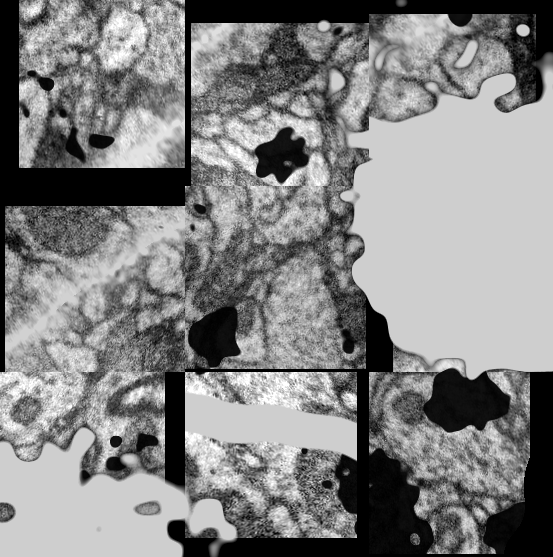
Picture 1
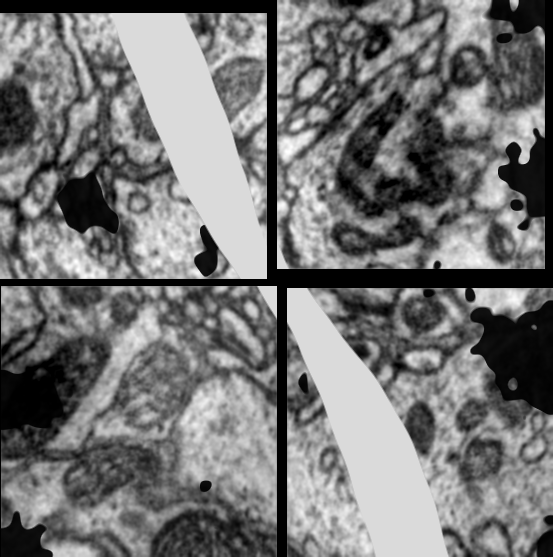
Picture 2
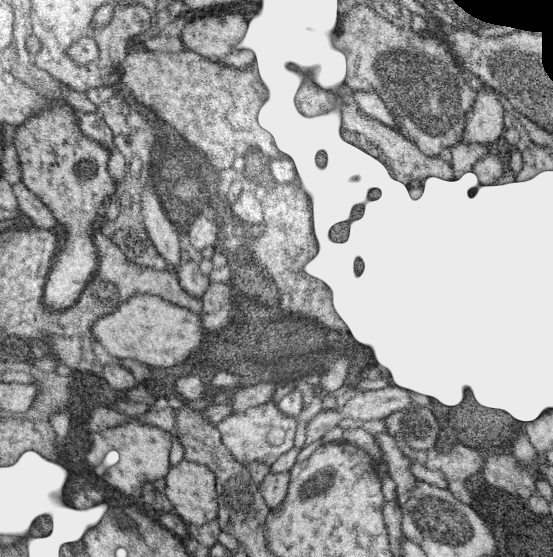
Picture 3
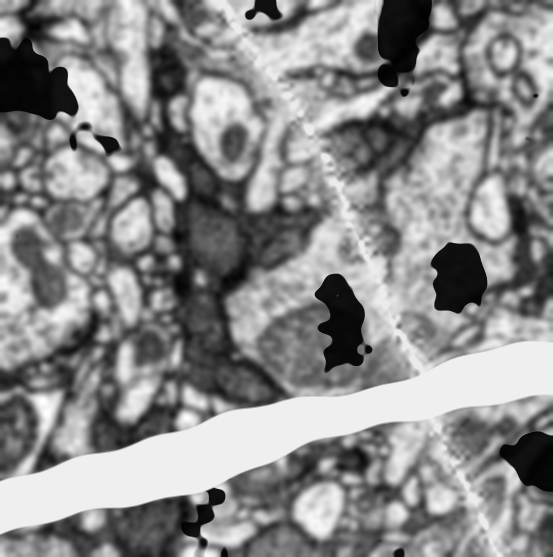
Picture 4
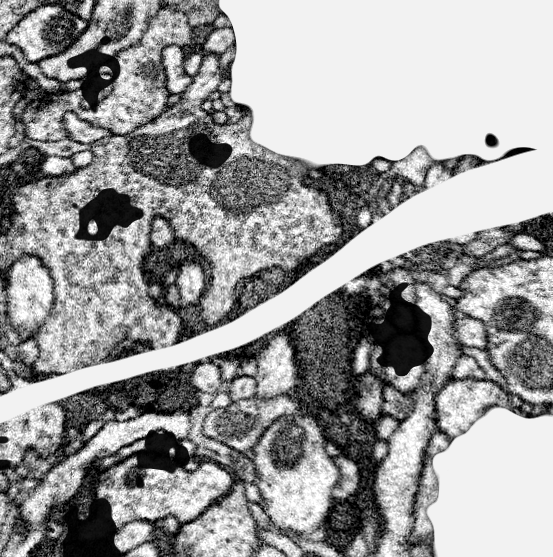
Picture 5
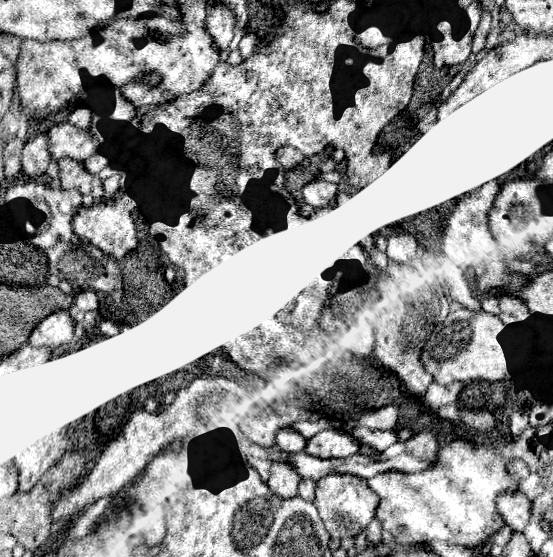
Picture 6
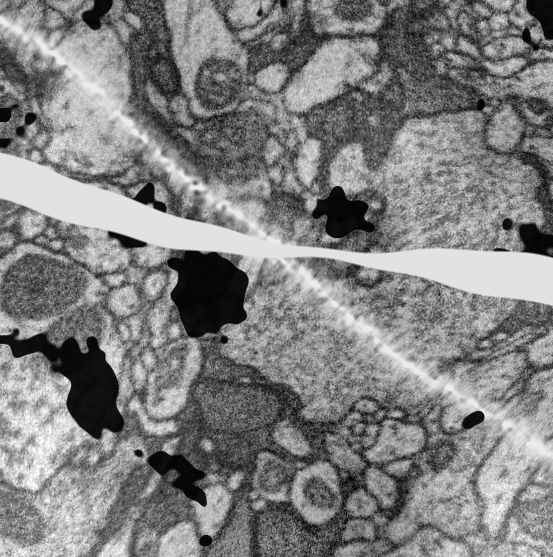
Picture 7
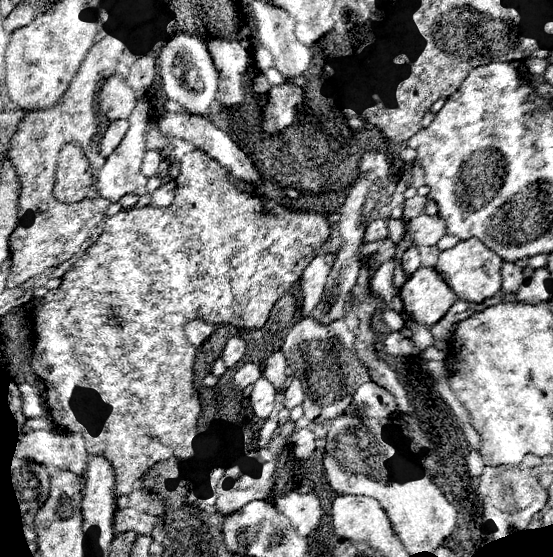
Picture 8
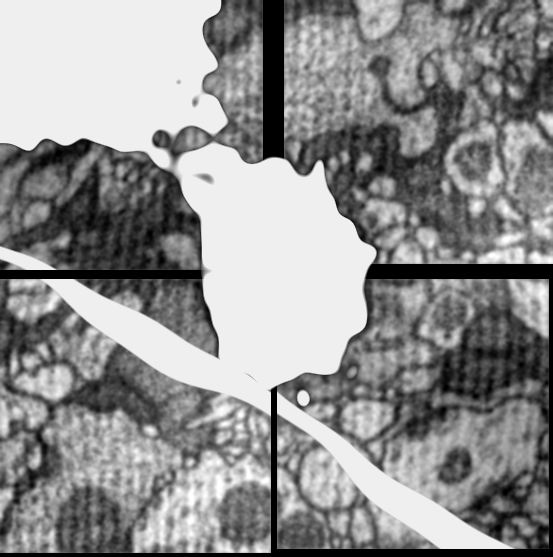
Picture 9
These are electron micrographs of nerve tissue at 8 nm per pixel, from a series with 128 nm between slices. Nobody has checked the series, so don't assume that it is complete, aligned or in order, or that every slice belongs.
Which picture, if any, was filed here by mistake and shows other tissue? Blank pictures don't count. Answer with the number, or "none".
2

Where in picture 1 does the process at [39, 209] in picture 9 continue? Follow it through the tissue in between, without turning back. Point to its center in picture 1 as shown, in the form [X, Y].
[96, 308]

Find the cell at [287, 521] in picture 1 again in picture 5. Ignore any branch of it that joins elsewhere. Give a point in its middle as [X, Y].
[80, 131]

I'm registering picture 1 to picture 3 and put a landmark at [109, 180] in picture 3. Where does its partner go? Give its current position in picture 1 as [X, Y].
[35, 425]

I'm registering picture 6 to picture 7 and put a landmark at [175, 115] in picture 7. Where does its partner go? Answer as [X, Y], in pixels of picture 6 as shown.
[438, 393]

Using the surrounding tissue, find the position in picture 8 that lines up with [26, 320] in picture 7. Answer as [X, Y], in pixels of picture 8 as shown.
[528, 176]

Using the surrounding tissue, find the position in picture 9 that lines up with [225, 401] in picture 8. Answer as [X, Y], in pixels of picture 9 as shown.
[367, 164]

